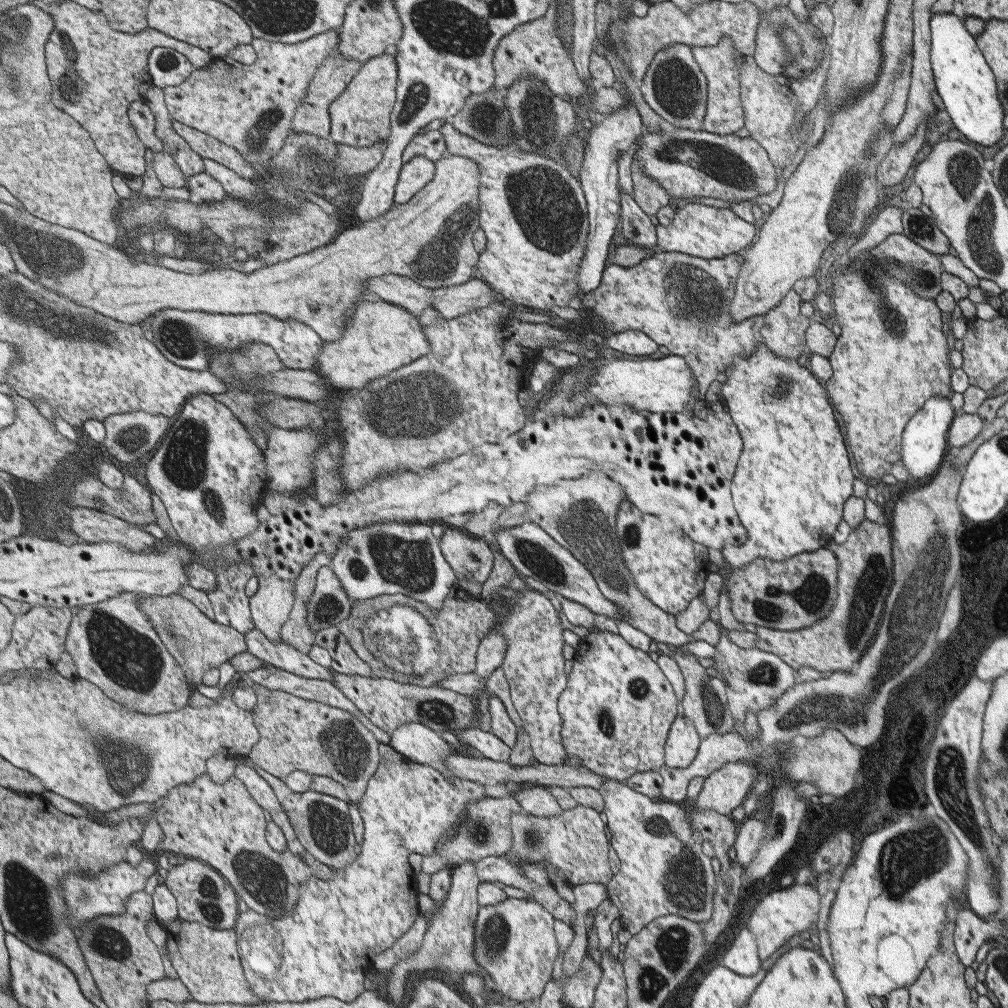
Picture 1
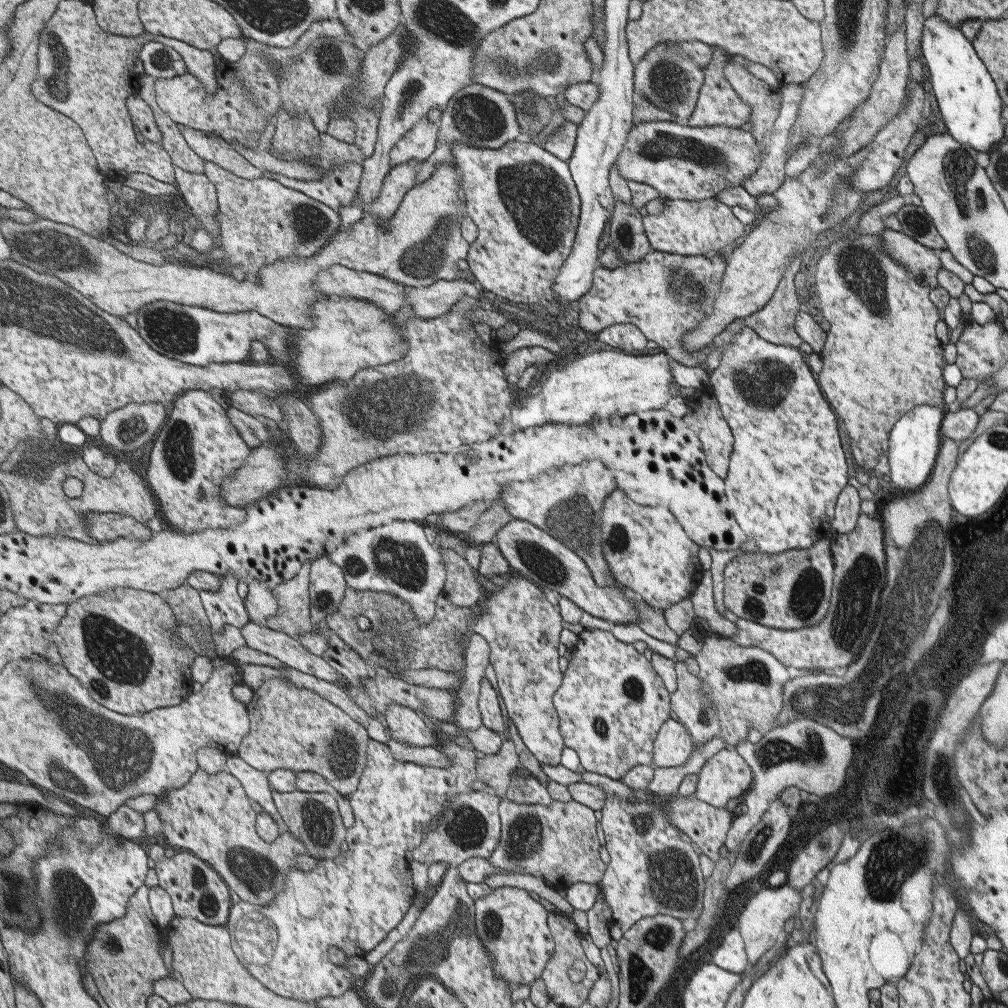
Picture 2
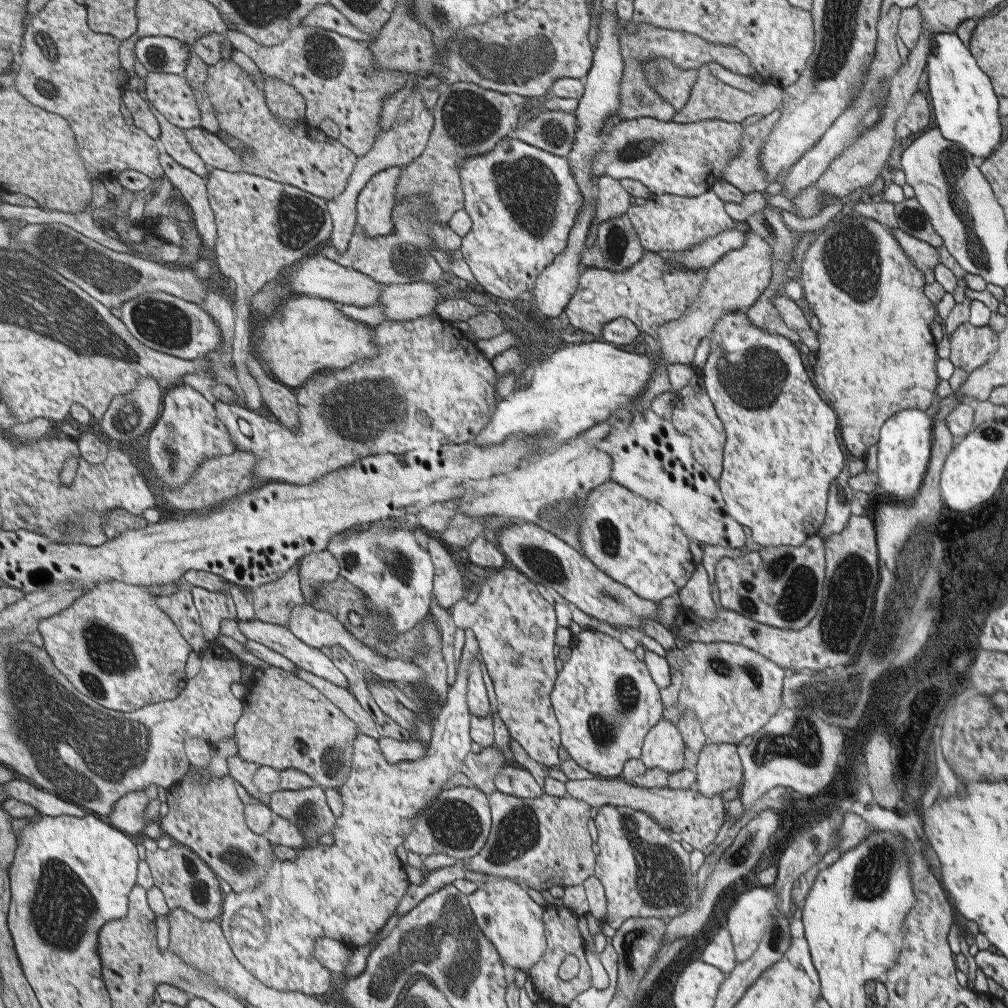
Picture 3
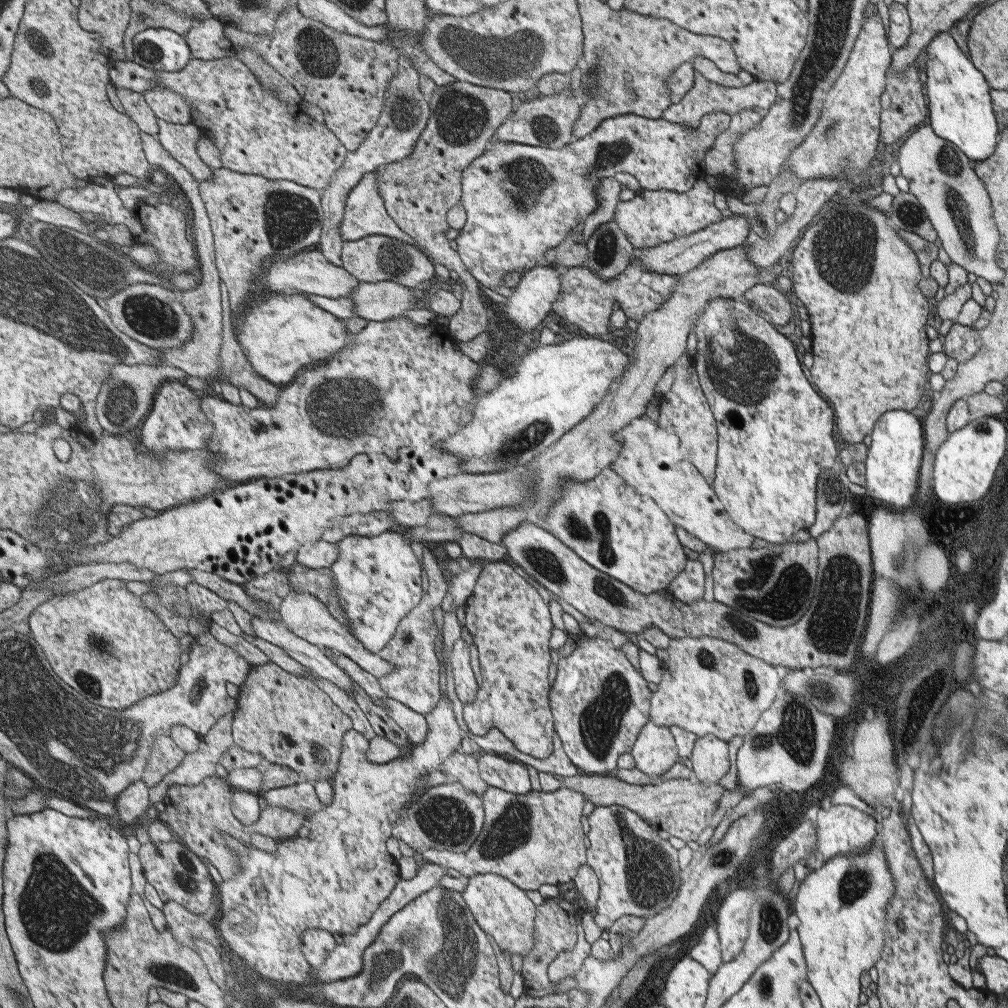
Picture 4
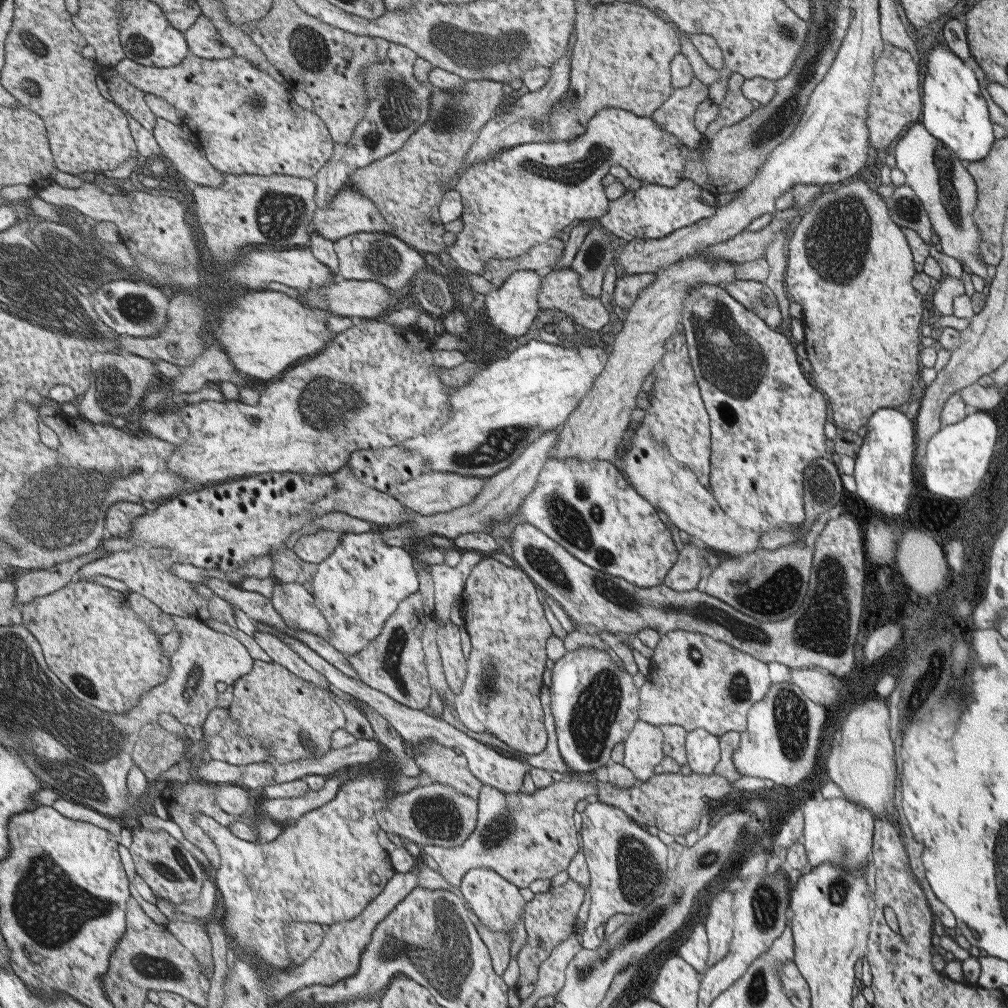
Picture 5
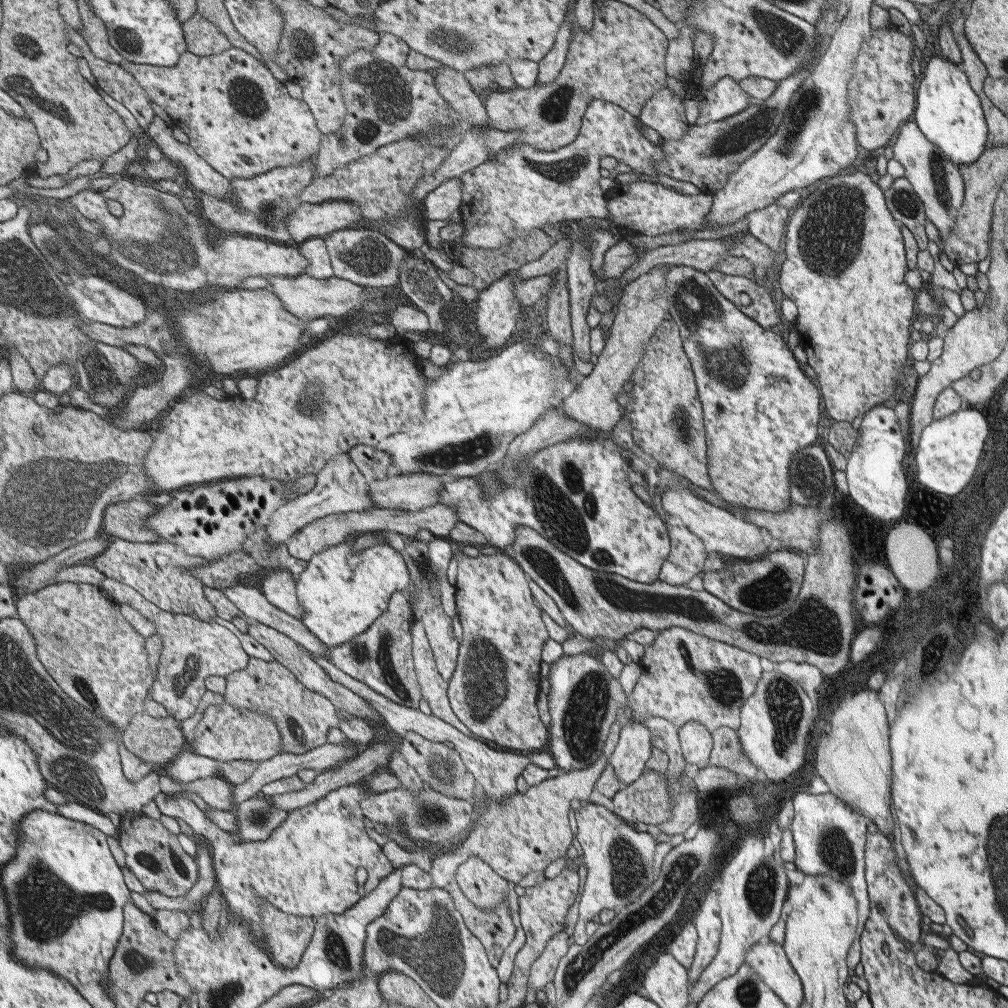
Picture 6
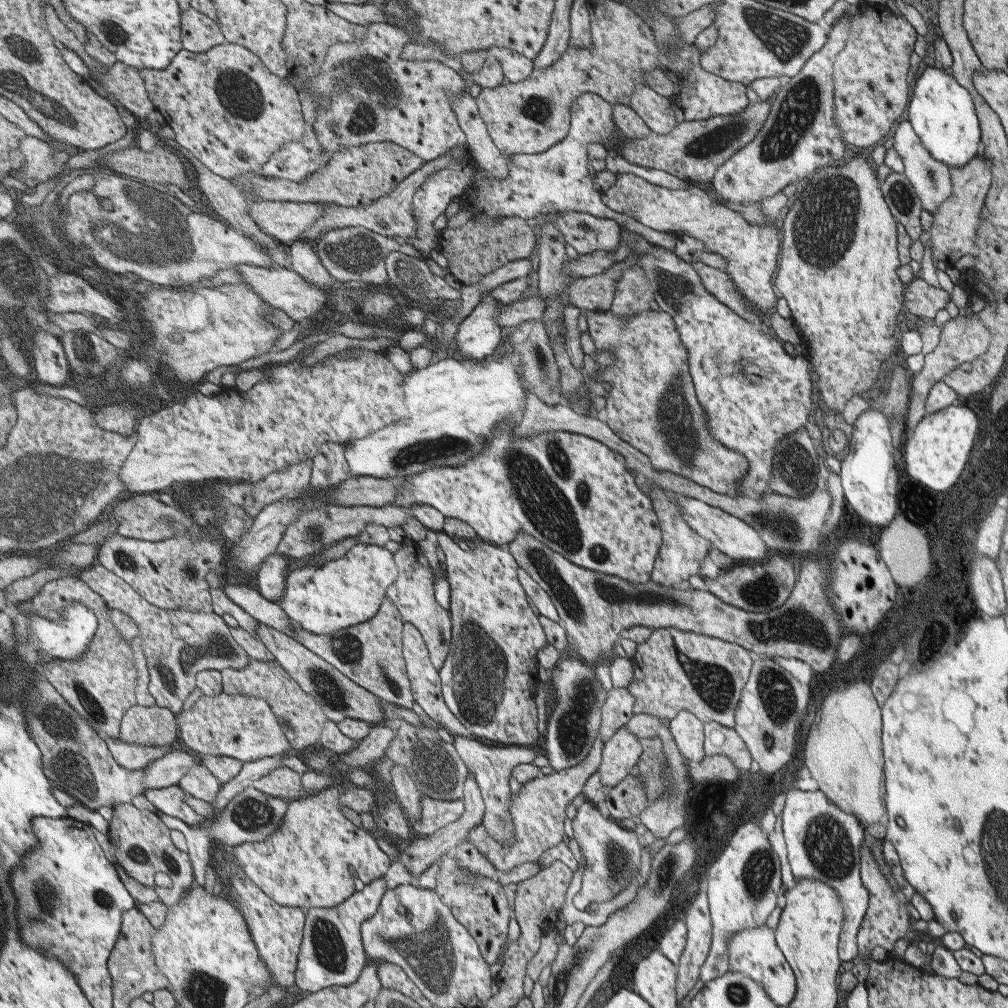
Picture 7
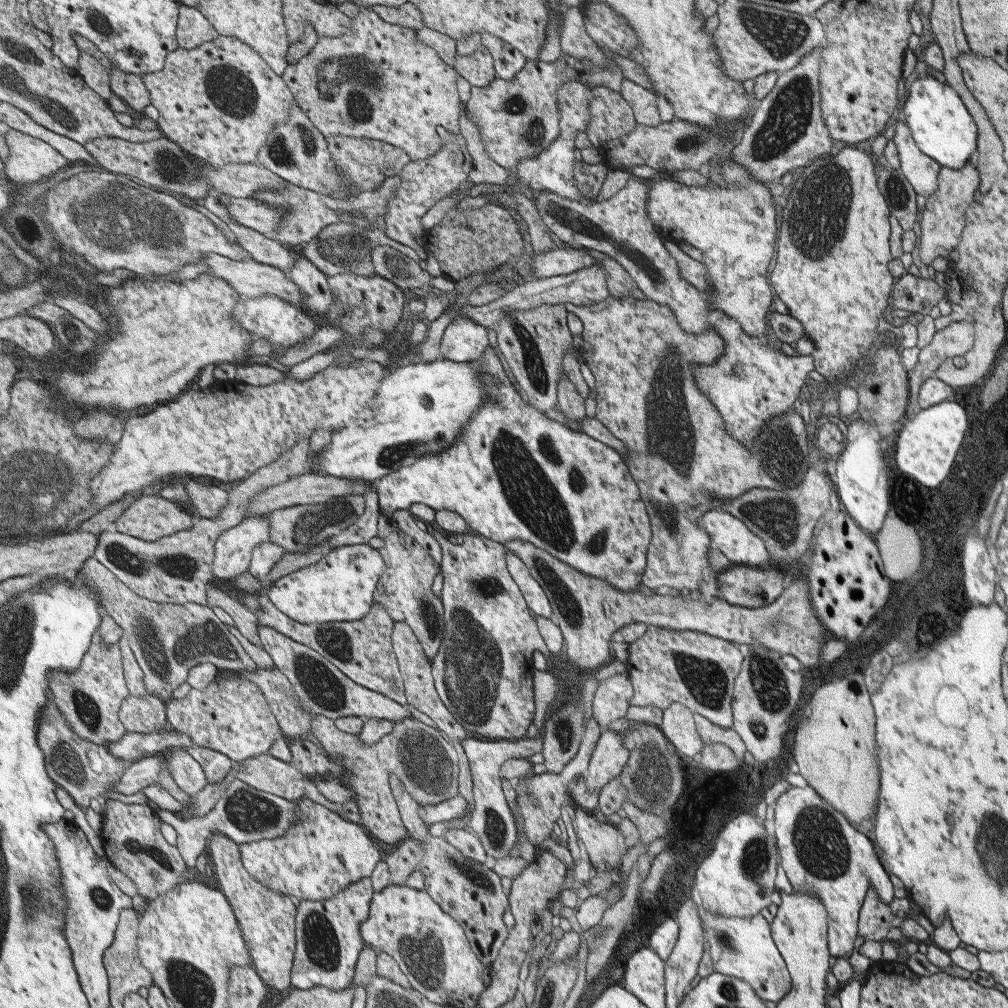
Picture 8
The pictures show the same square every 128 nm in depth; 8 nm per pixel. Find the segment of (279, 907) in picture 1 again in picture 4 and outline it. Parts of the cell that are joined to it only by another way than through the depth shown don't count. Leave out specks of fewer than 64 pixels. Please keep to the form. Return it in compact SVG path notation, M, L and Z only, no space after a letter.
M220 776L208 777L198 786L175 784L164 800L167 810L161 815L196 855L208 858L217 867L224 879L234 879L242 871L240 856L236 856L230 844L223 839L226 833L238 837L252 847L253 844L249 843L252 842L252 833L257 831L267 834L278 842L288 840L299 835L300 823L305 823L307 819L300 811L269 805L258 823L247 825L234 812L234 788L228 780Z

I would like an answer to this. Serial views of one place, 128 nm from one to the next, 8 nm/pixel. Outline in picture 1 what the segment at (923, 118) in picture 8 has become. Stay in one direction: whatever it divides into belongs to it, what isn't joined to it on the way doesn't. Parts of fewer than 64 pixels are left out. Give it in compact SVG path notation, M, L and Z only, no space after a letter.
M934 13L931 31L930 60L935 88L941 96L954 128L969 142L992 147L1004 137L1004 108L996 96L996 82L974 36L966 30L964 21L953 13Z

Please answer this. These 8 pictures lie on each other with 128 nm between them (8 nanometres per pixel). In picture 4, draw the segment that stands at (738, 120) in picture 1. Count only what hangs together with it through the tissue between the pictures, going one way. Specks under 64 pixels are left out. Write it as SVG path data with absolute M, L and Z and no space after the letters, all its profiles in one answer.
M697 71L695 72L695 85L690 89L684 98L678 102L672 102L670 107L666 108L663 119L676 124L684 124L690 128L697 128L704 115L711 111L725 112L730 116L738 114L738 111L744 109L754 109L755 106L768 110L777 99L777 83L771 81L757 81L744 85L740 88L722 87L721 85L705 80Z

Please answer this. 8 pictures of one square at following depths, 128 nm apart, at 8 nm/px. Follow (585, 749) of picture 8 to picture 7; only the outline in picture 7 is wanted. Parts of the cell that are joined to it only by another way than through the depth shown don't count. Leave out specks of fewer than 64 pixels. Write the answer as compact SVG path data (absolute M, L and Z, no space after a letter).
M598 734L594 739L594 746L590 747L590 754L580 764L576 764L573 768L553 772L548 776L542 774L522 784L518 794L511 796L509 810L513 818L512 823L514 823L514 840L510 844L504 846L494 840L481 824L469 832L467 840L474 843L476 849L501 871L512 870L524 862L538 862L549 848L562 842L566 806L580 794L580 790L583 790L590 776L597 772L602 761L603 748L604 742Z

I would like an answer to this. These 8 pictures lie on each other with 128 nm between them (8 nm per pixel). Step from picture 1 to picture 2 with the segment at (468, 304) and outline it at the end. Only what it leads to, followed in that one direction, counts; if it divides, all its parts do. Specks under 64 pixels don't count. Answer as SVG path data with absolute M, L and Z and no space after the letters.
M461 276L451 281L436 281L420 287L405 289L406 303L410 304L412 314L418 318L431 319L446 314L462 297L480 295L475 288Z

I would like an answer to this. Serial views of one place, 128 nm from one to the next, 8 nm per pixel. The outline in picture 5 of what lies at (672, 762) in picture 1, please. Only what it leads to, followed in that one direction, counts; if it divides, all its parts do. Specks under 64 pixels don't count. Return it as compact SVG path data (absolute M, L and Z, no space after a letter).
M641 718L631 727L630 735L626 737L624 759L626 766L641 783L654 776L656 765L664 759L664 732Z

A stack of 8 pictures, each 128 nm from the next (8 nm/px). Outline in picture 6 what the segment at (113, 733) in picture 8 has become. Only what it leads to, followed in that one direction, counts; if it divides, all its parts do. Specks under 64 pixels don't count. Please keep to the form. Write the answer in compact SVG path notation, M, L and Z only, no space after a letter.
M68 581L55 582L39 591L21 593L18 602L20 616L37 640L42 662L46 668L50 668L50 672L54 672L54 678L62 684L62 688L66 688L66 692L70 692L70 696L74 696L74 700L78 700L82 706L96 710L118 730L124 731L136 714L144 710L158 672L148 662L150 654L146 650L146 637L129 624L120 603L100 585Z

